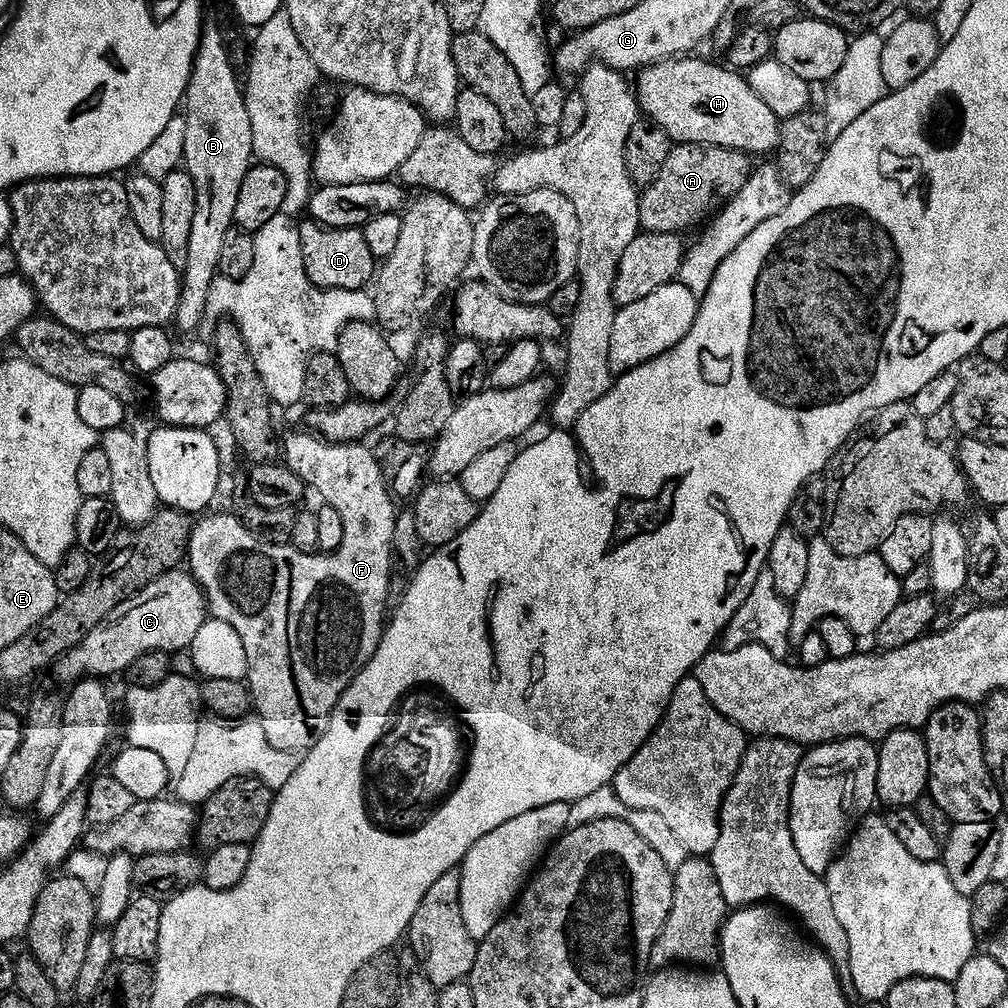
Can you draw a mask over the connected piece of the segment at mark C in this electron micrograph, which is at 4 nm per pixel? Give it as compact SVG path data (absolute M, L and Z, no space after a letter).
M173 570L159 576L139 594L122 602L77 648L71 648L54 665L54 673L60 680L72 686L85 678L107 678L115 672L127 673L138 658L147 652L177 654L191 649L198 630L209 619L208 602L200 583L184 570Z

